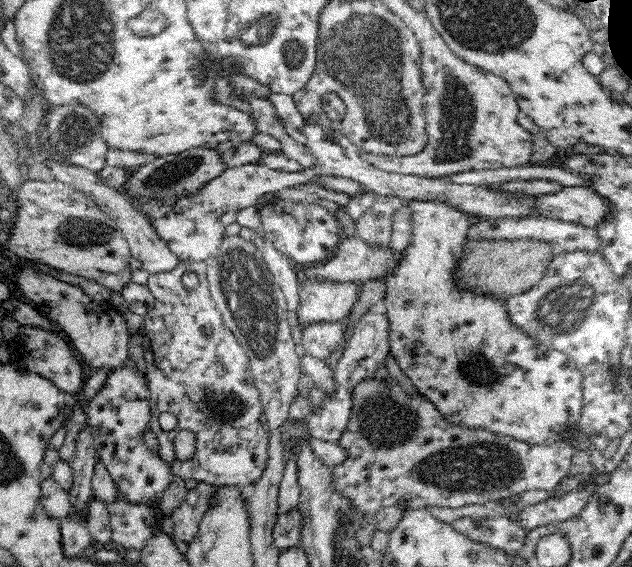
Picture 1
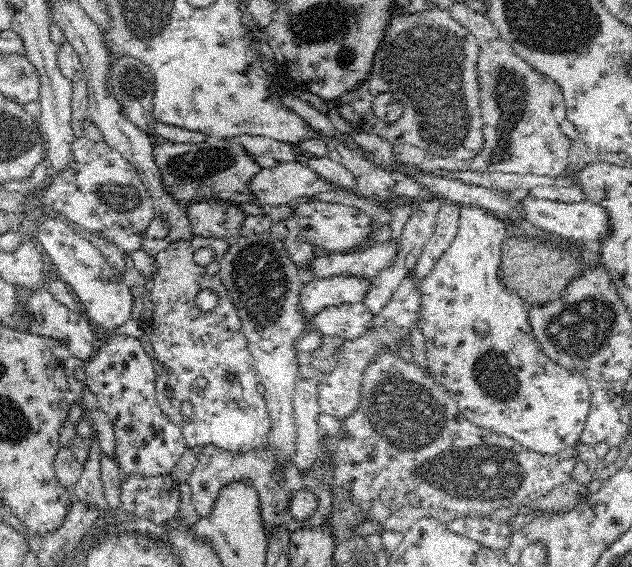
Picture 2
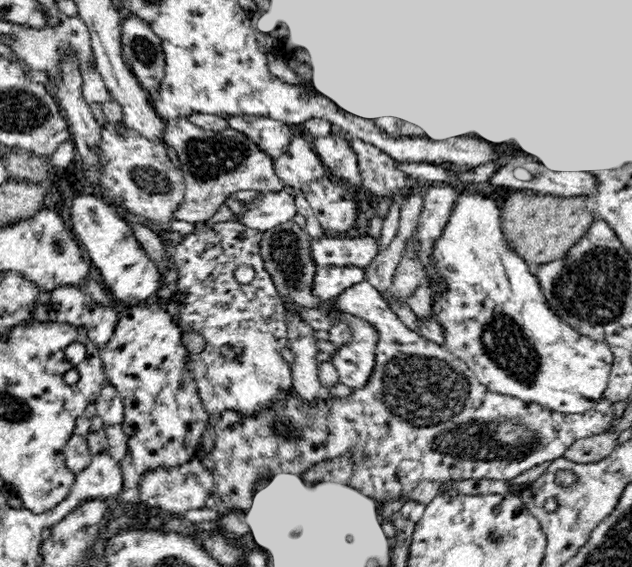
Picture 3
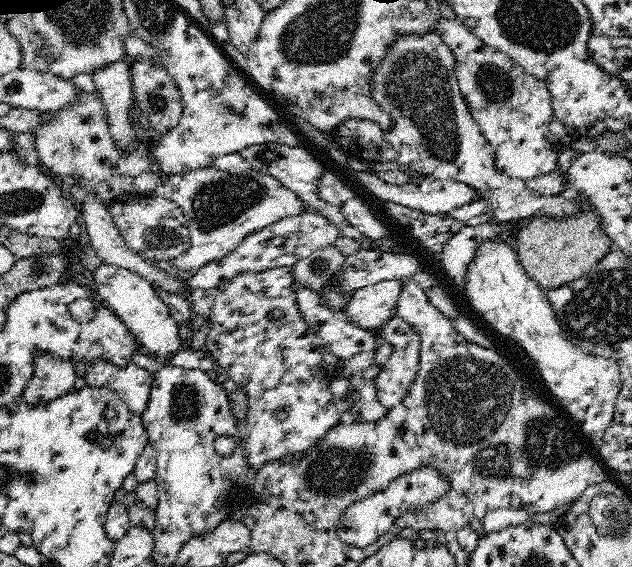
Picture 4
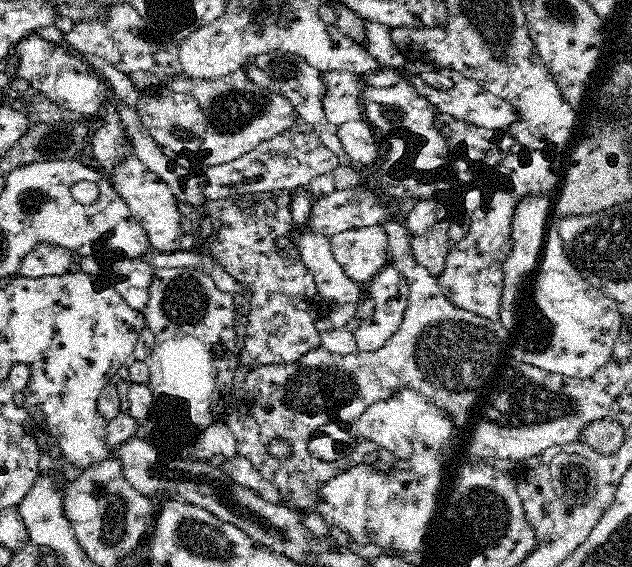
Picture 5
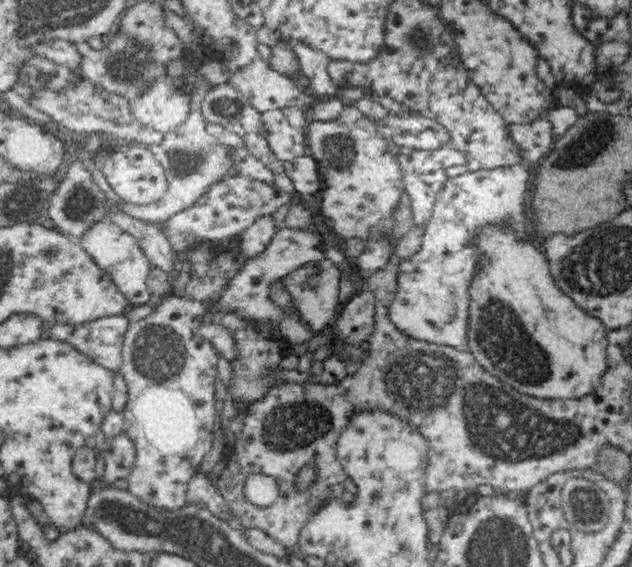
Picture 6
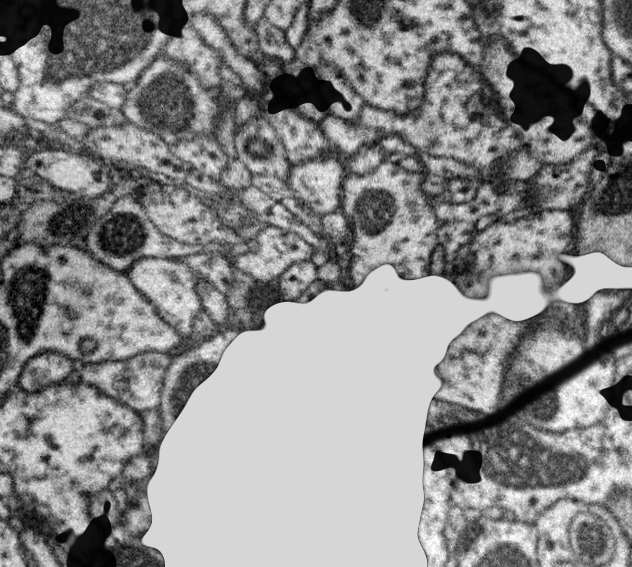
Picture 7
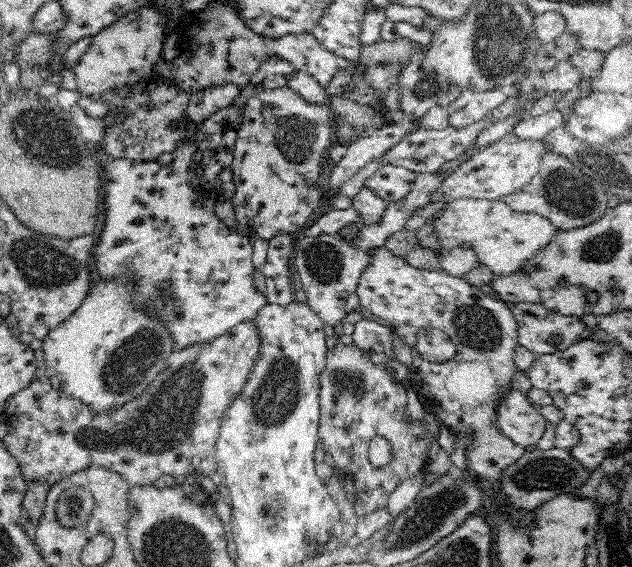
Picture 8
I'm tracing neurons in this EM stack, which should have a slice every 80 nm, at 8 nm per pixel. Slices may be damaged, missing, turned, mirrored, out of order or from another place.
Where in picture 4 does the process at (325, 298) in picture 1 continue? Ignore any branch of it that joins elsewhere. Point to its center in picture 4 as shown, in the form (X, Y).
(373, 305)

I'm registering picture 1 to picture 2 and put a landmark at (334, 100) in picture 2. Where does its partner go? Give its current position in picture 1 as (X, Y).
(289, 97)

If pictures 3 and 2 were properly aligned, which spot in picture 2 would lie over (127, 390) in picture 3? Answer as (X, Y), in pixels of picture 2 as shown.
(114, 410)

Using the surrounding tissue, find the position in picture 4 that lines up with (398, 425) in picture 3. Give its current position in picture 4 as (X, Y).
(443, 445)

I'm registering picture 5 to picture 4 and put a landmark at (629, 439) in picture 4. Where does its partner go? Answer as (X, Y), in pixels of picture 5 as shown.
(623, 383)

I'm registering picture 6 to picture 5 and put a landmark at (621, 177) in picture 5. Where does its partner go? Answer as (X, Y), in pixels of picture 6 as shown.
(601, 197)

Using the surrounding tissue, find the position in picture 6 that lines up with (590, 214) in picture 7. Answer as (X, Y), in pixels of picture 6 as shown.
(553, 168)

